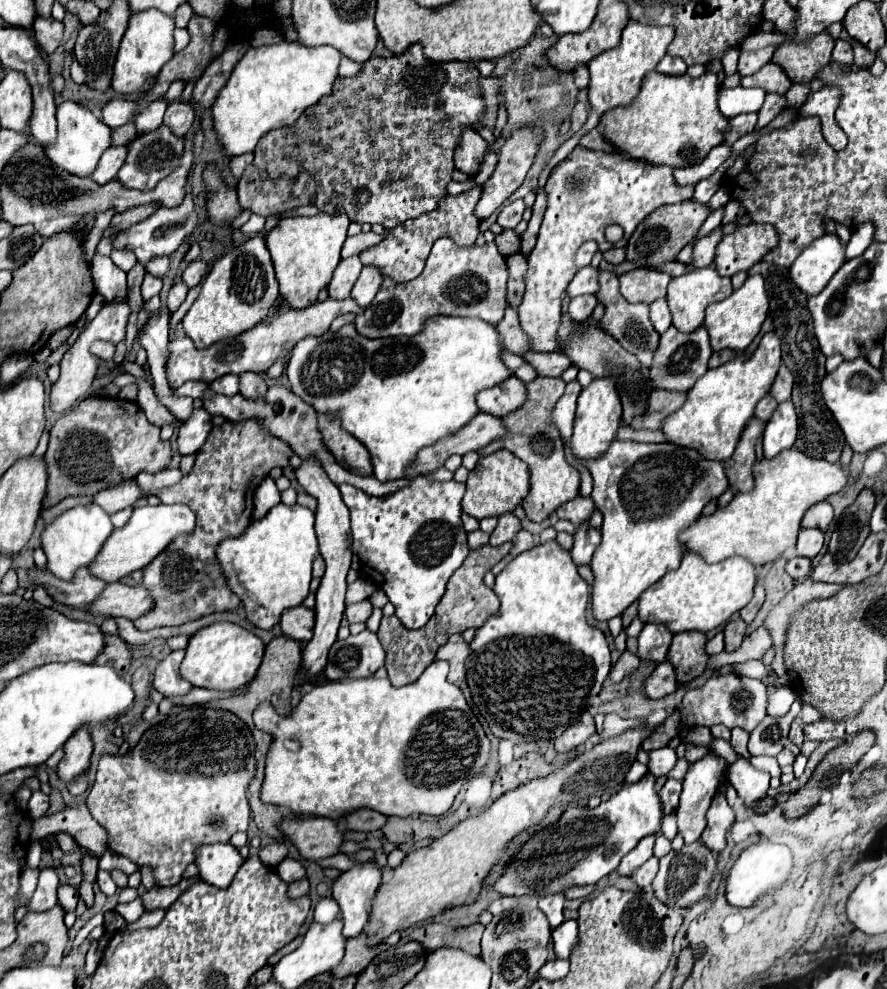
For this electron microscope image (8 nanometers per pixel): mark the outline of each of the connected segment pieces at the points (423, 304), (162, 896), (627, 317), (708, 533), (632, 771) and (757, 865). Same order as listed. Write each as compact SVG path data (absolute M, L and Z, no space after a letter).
M439 238L427 258L425 270L411 282L397 284L393 288L381 288L365 308L361 316L355 318L357 332L367 338L385 336L415 336L425 320L445 314L445 316L471 316L481 318L489 324L497 324L507 308L507 264L499 254L495 242L457 246L451 238Z
M181 880L179 884L175 884L175 886L171 886L171 888L151 888L151 890L147 890L147 892L141 896L145 910L147 910L147 912L157 910L157 908L167 910L167 908L179 898L179 894L183 894L183 892L191 886L191 882L195 882L195 880Z
M599 270L599 290L595 296L605 306L605 314L601 318L601 328L609 336L613 336L623 348L633 352L643 366L649 368L653 354L655 354L655 348L659 344L659 334L655 332L655 328L649 320L649 306L627 302L619 292L619 276L615 272L607 272L607 270Z
M789 448L771 460L757 460L753 466L753 478L755 486L751 492L735 494L725 508L717 506L711 516L699 516L695 524L679 534L679 542L689 552L707 560L707 564L721 562L729 556L743 556L755 566L773 562L787 548L795 546L803 512L807 512L811 504L843 490L849 472L839 464L807 458L803 452Z
M635 761L631 764L627 776L625 776L625 784L629 784L629 780L641 780L645 774L647 774L647 764L641 764L640 762Z
M759 842L759 844L747 846L735 860L733 868L729 870L727 884L725 884L727 902L737 908L751 906L757 898L779 888L787 880L787 876L791 872L791 864L793 864L793 858L791 858L791 850L787 846L773 844L773 842Z

